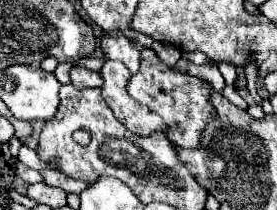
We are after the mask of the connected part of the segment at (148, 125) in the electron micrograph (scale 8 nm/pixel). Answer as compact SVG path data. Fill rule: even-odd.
M105 61L101 69L103 77L103 99L115 113L115 117L135 135L151 135L151 133L165 133L167 125L159 121L157 113L145 109L127 93L129 69L121 65L121 61Z

